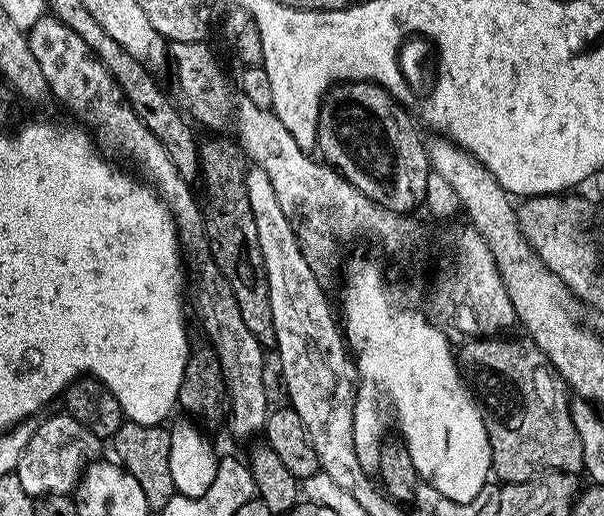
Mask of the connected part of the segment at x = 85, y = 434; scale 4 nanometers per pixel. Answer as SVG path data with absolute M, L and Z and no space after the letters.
M60 413L52 419L43 419L39 428L33 433L32 440L26 445L24 452L21 453L17 474L21 477L21 485L25 493L33 497L47 494L65 494L71 495L74 492L86 466L96 458L99 451L100 440L90 429L81 426L71 415Z

